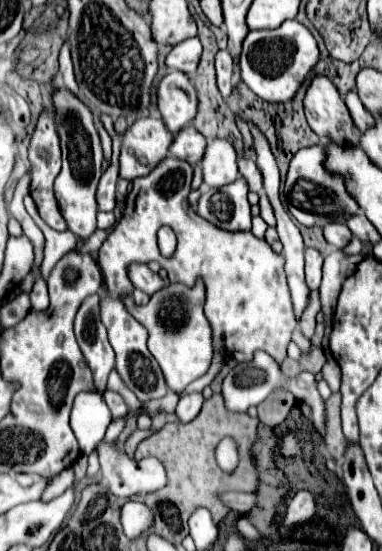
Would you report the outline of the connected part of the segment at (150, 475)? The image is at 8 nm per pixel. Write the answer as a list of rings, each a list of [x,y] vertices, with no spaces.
[[[100,441],[96,453],[100,459],[100,481],[116,497],[132,497],[166,485],[166,473],[158,459],[136,461],[126,455],[124,445],[118,441]]]

